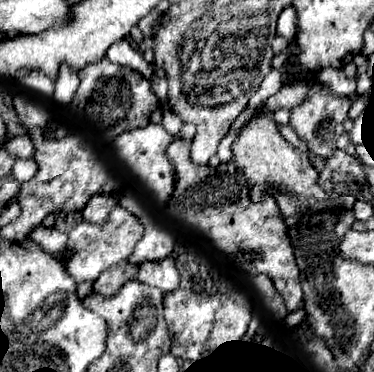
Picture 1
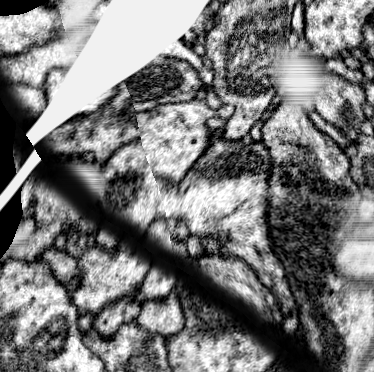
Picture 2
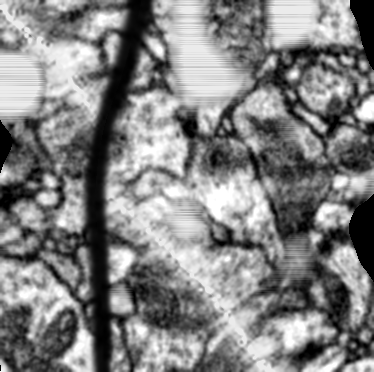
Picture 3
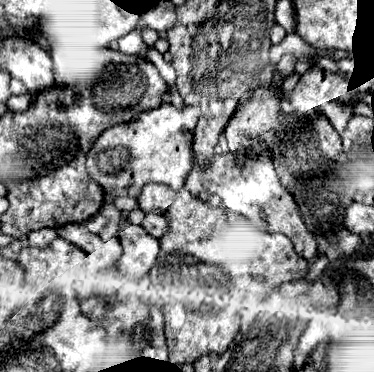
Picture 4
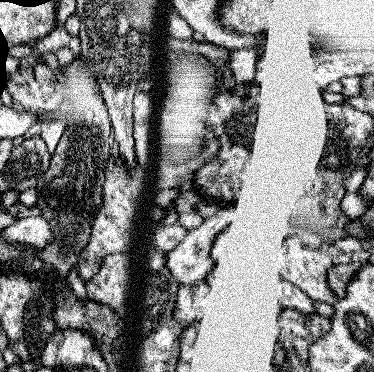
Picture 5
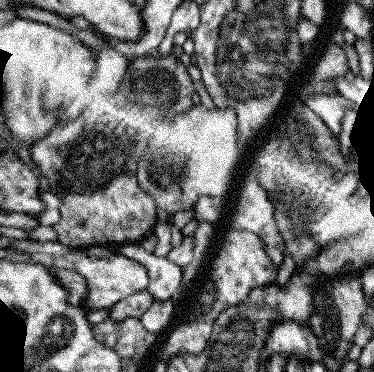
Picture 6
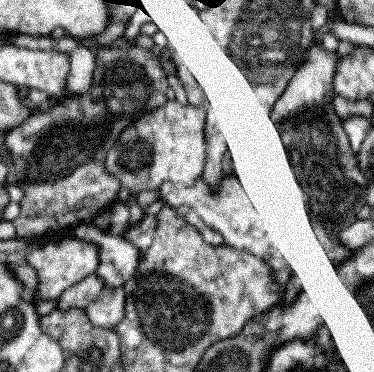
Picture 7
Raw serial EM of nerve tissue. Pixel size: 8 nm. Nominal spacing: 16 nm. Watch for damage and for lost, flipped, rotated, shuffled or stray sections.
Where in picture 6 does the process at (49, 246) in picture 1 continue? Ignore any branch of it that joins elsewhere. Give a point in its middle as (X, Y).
(74, 282)

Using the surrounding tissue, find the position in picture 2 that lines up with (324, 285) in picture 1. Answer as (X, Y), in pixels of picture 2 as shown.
(316, 297)

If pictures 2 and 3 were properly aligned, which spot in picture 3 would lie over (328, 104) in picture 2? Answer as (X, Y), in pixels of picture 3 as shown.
(313, 95)

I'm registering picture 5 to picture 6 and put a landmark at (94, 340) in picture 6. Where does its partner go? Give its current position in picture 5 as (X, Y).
(329, 332)

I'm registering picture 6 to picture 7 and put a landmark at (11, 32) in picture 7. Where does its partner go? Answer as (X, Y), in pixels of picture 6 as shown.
(24, 4)

